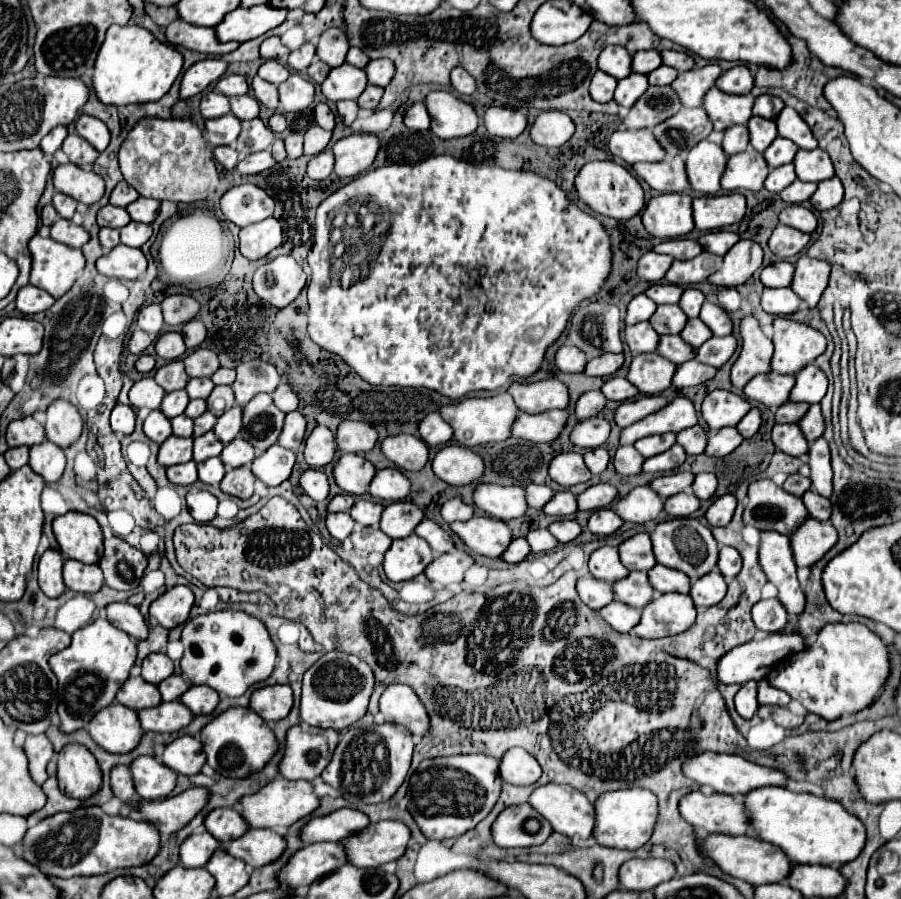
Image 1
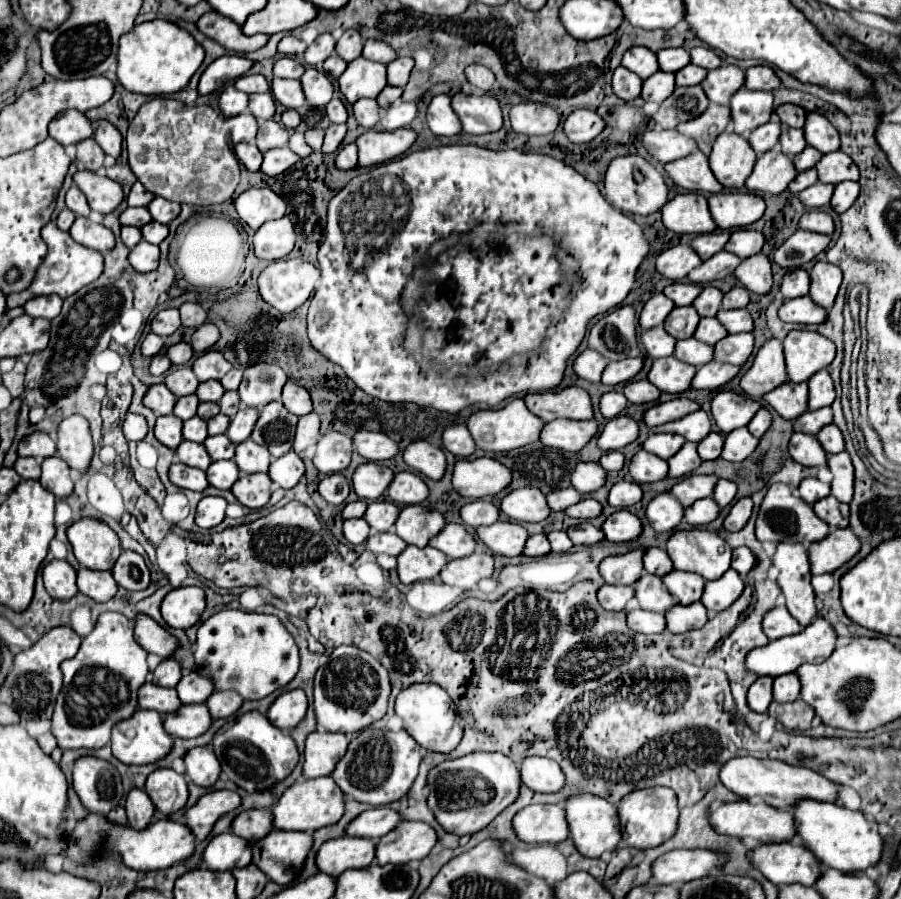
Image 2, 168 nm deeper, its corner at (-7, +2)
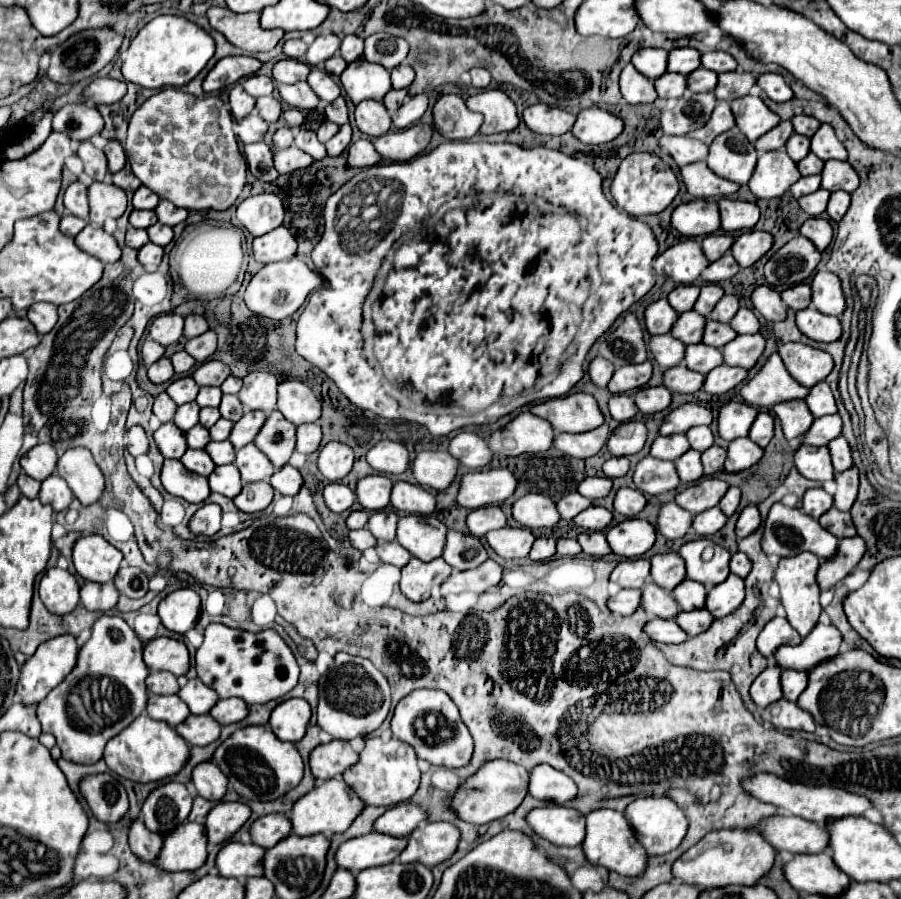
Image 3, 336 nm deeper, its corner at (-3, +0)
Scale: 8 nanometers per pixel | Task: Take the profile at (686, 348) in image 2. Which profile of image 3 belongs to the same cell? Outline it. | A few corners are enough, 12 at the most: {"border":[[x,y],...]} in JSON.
{"border":[[688,344],[684,364],[706,374],[722,364],[720,348]]}

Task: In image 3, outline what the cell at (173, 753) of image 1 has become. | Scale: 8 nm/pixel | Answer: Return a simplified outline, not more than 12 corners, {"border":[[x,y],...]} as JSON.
{"border":[[212,762],[196,764],[192,782],[202,798],[222,800],[228,784]]}

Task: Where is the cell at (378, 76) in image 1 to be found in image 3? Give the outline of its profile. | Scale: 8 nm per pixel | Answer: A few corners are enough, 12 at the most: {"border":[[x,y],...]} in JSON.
{"border":[[406,62],[392,70],[392,88],[408,88],[414,70]]}

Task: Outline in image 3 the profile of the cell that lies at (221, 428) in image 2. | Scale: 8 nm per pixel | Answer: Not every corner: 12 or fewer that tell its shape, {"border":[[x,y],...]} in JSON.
{"border":[[220,418],[210,428],[212,440],[226,440],[232,430],[232,422]]}

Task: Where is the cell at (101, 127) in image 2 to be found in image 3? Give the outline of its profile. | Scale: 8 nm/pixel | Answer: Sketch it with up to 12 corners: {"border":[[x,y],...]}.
{"border":[[108,140],[104,154],[108,170],[120,172],[126,164],[124,148],[118,140]]}

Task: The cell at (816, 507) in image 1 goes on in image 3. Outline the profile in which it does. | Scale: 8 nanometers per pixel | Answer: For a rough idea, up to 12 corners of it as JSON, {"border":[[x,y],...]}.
{"border":[[830,508],[820,516],[822,528],[836,538],[856,536],[848,512]]}

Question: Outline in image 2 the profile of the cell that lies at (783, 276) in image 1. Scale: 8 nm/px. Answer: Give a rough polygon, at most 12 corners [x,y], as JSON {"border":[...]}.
{"border":[[806,270],[788,272],[782,278],[784,298],[800,298],[810,290]]}

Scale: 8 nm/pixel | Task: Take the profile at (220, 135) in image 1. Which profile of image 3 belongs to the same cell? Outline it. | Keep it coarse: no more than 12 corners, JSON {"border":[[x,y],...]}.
{"border":[[256,112],[236,122],[242,144],[262,140],[268,122]]}

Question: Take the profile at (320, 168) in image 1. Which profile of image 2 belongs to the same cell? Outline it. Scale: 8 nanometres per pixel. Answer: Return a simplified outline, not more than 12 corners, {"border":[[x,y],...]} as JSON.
{"border":[[348,144],[340,150],[336,166],[350,170],[358,166],[358,146]]}

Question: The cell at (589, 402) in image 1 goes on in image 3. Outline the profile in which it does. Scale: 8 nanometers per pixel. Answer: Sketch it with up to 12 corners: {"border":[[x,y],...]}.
{"border":[[614,394],[608,402],[612,418],[628,422],[638,414],[632,396]]}

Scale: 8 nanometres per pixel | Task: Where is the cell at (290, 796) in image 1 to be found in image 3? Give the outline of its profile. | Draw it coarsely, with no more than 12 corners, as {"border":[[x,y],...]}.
{"border":[[340,778],[316,780],[290,810],[292,834],[344,832],[364,808]]}

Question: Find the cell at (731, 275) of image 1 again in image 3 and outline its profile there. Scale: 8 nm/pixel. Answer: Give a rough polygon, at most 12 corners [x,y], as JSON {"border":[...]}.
{"border":[[754,288],[752,304],[770,322],[786,316],[780,294]]}

